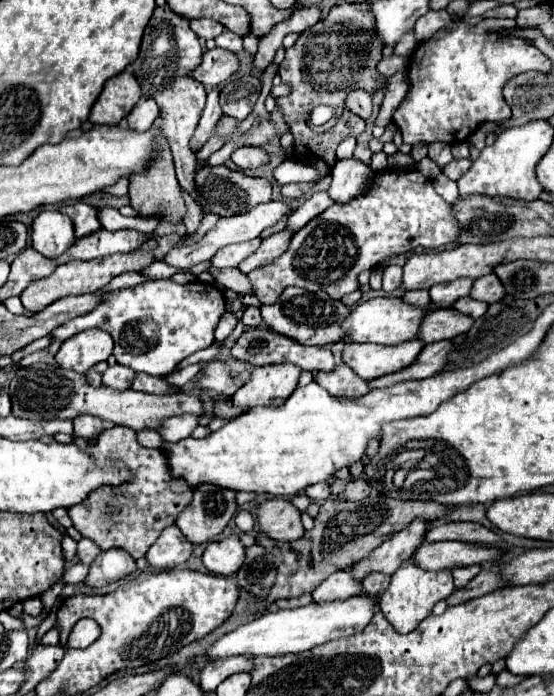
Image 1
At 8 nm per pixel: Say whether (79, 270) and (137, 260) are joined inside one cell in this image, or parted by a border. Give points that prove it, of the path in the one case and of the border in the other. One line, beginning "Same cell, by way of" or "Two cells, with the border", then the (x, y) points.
Same cell, by way of (109, 267)

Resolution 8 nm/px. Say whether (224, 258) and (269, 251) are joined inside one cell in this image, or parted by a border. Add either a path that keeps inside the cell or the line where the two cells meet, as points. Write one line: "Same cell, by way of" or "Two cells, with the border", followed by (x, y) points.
Two cells, with the border (238, 268), (239, 263), (242, 263), (259, 249), (263, 239)

